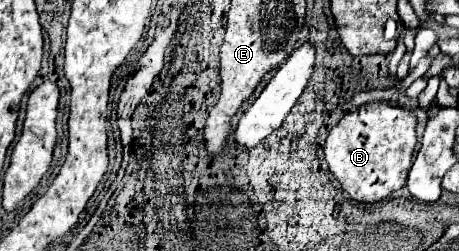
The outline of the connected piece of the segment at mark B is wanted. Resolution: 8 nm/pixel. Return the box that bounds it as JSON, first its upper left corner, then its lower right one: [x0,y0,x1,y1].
[325,100,417,202]

